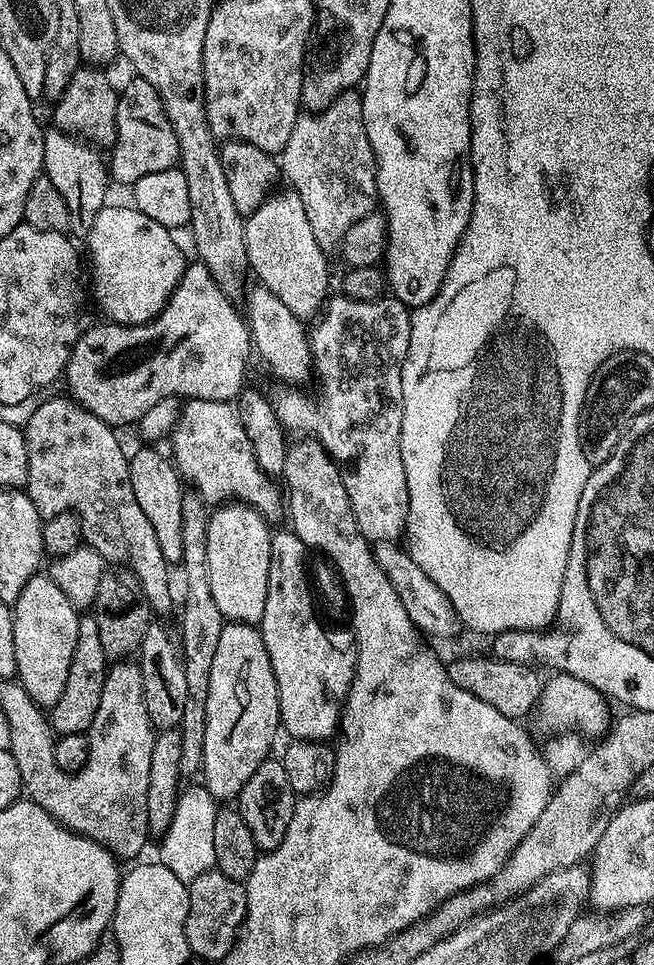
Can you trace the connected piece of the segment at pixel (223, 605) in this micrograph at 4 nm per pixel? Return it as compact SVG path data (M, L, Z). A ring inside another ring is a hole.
M224 502L219 505L208 517L208 529L206 530L206 566L210 578L210 594L214 594L214 602L218 610L222 610L225 621L233 624L255 624L259 625L262 614L266 610L266 586L270 578L270 558L272 557L272 532L268 528L269 521L260 513L253 510L248 504L239 502Z

